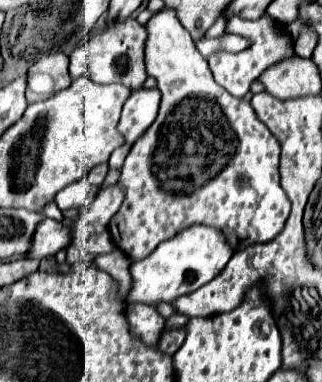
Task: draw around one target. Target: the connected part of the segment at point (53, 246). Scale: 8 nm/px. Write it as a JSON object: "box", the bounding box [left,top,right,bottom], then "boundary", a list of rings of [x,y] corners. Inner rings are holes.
{"box":[29,217,73,259],"boundary":[[[43,217],[43,225],[39,225],[39,231],[33,239],[33,249],[29,257],[33,259],[45,259],[51,255],[57,255],[61,249],[67,249],[73,241],[73,231],[63,227],[61,223]]]}

